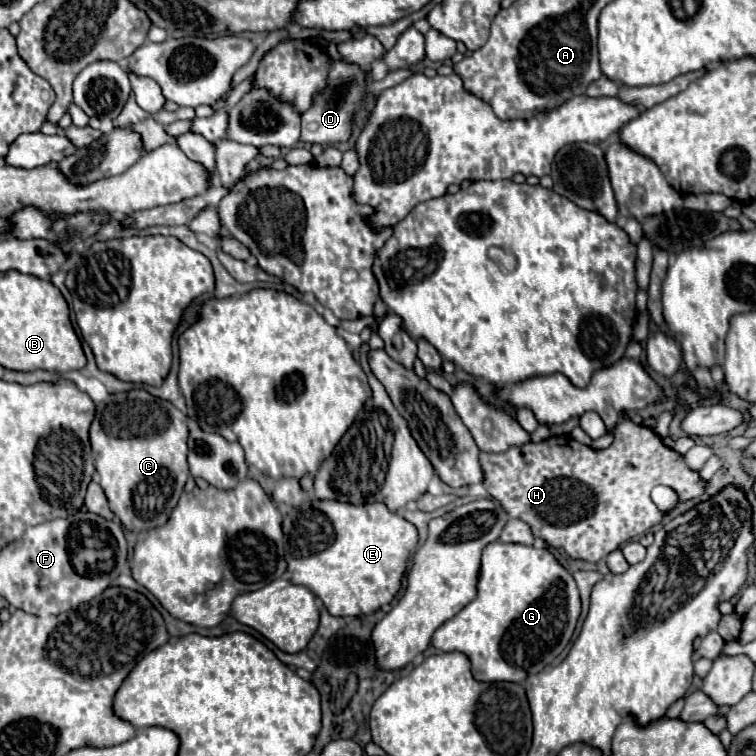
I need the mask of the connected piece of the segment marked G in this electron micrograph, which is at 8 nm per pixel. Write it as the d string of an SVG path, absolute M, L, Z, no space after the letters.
M495 541L491 545L487 545L483 549L483 559L481 559L481 575L483 579L479 579L479 585L477 585L477 597L465 605L455 617L451 617L449 621L445 621L435 633L433 633L433 647L439 649L439 651L461 651L469 657L471 665L473 665L473 675L475 679L479 681L515 681L515 683L521 683L529 677L531 669L533 669L533 675L543 671L547 665L551 665L555 661L555 657L565 649L565 645L569 643L573 631L575 631L575 625L577 625L577 617L581 613L581 601L579 601L579 591L577 591L577 585L571 577L571 573L567 569L563 569L557 559L547 551L547 549L535 549L535 547L529 547L529 545L515 545L515 543L501 543L501 541Z

